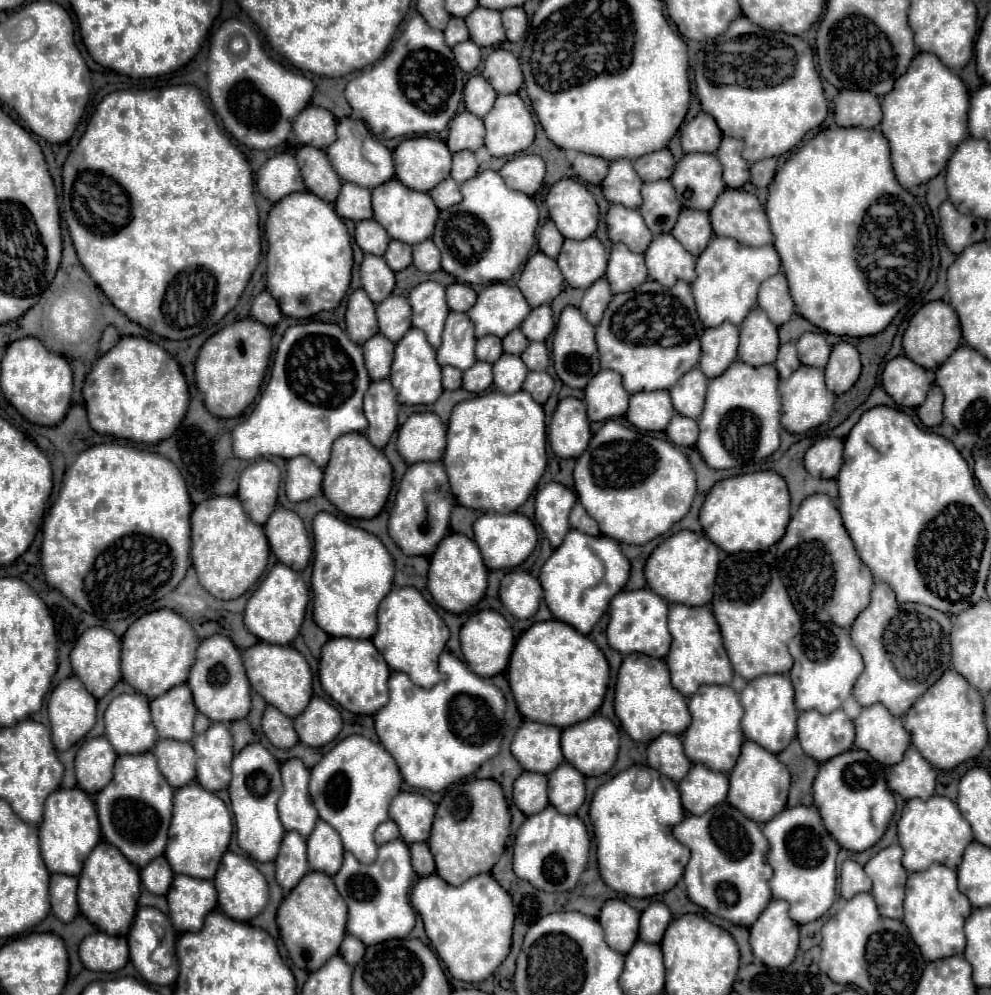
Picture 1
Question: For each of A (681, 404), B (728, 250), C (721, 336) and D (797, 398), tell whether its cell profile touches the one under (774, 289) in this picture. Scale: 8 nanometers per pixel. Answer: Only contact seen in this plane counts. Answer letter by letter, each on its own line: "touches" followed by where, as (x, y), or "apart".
A: apart
B: touches (761, 283)
C: apart
D: apart

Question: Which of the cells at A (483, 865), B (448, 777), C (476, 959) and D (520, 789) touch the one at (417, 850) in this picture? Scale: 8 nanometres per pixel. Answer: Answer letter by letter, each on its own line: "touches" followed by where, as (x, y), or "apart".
A: touches (432, 856)
B: apart
C: touches (425, 875)
D: apart

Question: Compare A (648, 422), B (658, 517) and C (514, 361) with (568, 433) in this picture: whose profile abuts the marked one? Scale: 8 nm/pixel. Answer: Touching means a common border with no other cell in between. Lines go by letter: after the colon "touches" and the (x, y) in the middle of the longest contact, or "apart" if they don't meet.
A: apart
B: touches (585, 449)
C: apart

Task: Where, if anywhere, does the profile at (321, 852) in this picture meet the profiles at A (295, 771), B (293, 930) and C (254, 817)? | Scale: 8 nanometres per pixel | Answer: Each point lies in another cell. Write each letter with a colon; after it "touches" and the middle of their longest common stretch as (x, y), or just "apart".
A: touches (313, 828)
B: touches (321, 872)
C: apart

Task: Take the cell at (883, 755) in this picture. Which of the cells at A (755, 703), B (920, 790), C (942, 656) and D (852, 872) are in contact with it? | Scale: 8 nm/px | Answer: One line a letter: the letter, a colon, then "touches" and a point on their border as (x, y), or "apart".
A: apart
B: touches (901, 759)
C: touches (885, 708)
D: apart

